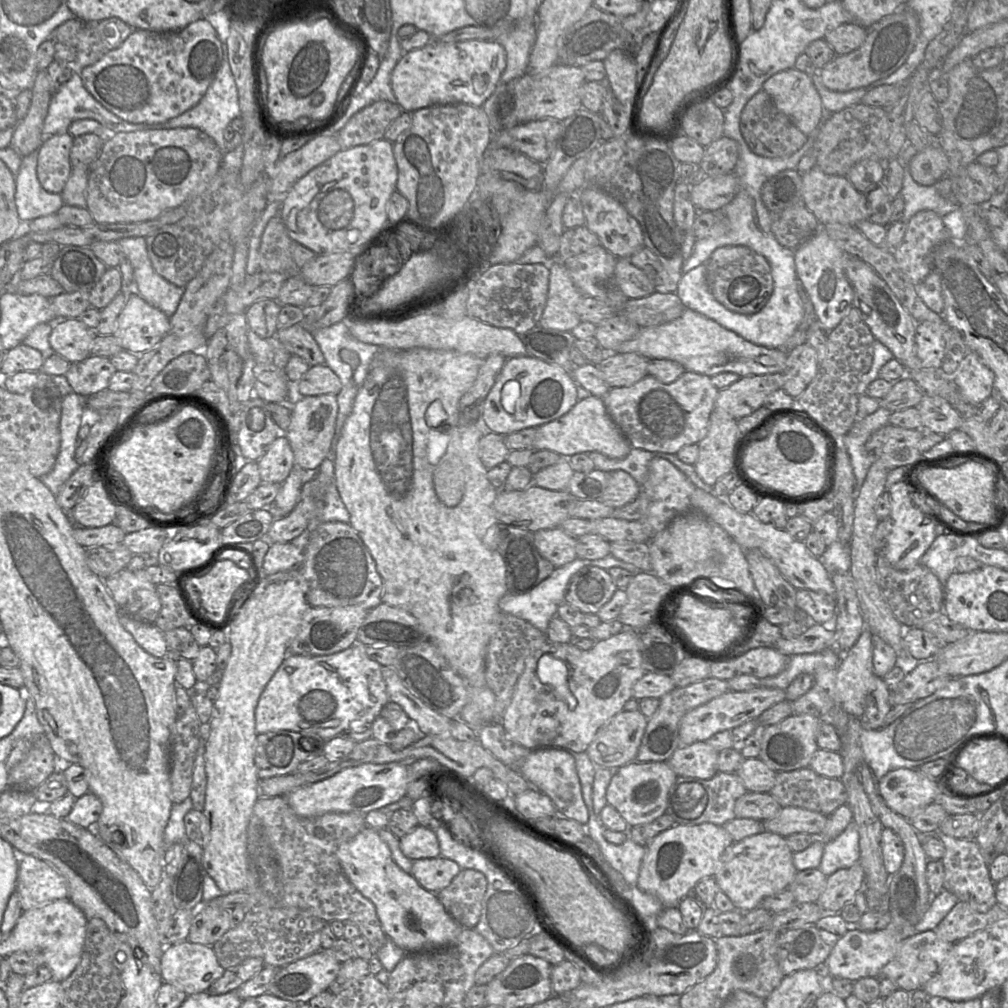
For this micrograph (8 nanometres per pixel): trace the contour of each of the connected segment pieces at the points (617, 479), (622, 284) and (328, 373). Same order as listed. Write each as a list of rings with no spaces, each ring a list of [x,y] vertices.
[[[609,472],[608,485],[599,501],[614,509],[634,502],[641,494],[641,485],[627,472]]]
[[[617,258],[614,275],[619,288],[629,299],[642,298],[655,292],[656,285],[649,275],[634,266],[629,258]]]
[[[327,365],[312,366],[297,383],[291,383],[297,397],[338,395],[342,384],[339,377]]]

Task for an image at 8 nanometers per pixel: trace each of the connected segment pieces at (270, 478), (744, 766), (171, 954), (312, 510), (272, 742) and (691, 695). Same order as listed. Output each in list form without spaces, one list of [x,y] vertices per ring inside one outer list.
[[[285,434],[271,443],[257,461],[262,482],[282,484],[295,466],[294,453]]]
[[[744,758],[736,773],[747,791],[768,793],[774,786],[777,774],[759,758]]]
[[[188,939],[165,946],[160,968],[163,982],[172,984],[188,996],[207,991],[225,971],[211,946]]]
[[[326,458],[315,476],[302,485],[300,499],[286,516],[275,518],[267,537],[270,542],[287,543],[299,536],[309,522],[324,508],[323,495],[334,482],[334,462]]]
[[[277,730],[258,734],[256,740],[255,765],[259,779],[294,773],[300,763],[323,755],[326,740],[318,734],[303,735],[291,730]]]
[[[706,678],[685,687],[676,687],[660,698],[660,705],[648,719],[642,742],[636,756],[636,762],[666,761],[680,747],[679,727],[684,715],[692,709],[729,691],[728,681],[718,678]]]

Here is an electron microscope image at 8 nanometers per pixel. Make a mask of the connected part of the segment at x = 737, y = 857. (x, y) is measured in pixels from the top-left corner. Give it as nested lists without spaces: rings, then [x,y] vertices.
[[[763,830],[759,834],[734,842],[723,853],[720,869],[714,878],[722,890],[740,912],[761,907],[762,901],[784,890],[792,882],[797,869],[793,864],[793,852],[786,838]]]

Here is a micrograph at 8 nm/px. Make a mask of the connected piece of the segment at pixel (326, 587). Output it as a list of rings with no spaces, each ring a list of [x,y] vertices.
[[[325,522],[310,535],[300,570],[308,583],[307,602],[311,607],[359,605],[371,610],[382,603],[383,580],[376,563],[349,523]]]

